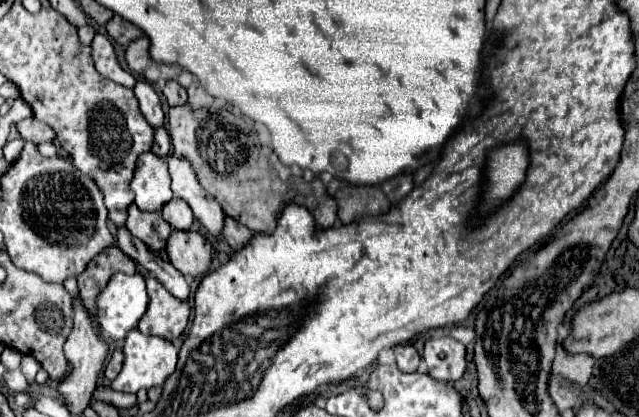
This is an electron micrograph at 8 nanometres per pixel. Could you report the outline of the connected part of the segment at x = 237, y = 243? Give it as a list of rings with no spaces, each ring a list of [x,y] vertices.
[[[226,219],[226,227],[224,227],[224,239],[226,239],[226,243],[234,249],[234,251],[238,251],[238,249],[242,249],[244,245],[248,245],[250,243],[250,239],[252,239],[252,231],[248,229],[248,227],[244,227],[244,225],[240,225],[238,221],[234,221],[234,219]]]

